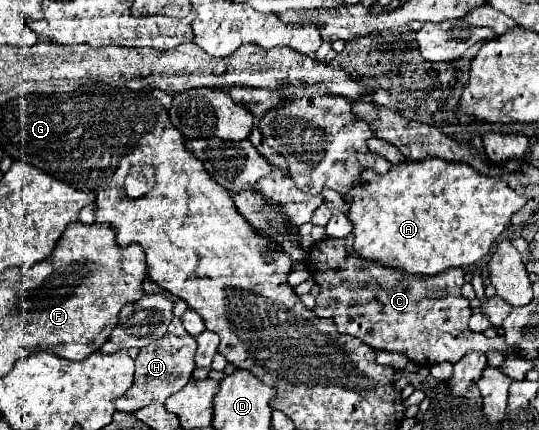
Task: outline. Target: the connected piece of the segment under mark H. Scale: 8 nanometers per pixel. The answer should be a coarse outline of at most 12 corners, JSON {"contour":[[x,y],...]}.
{"contour":[[162,336],[140,348],[128,414],[164,402],[192,372],[196,340]]}

